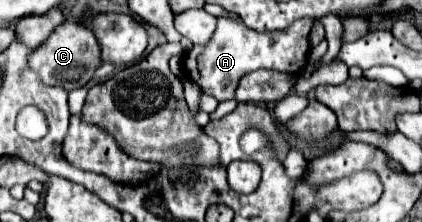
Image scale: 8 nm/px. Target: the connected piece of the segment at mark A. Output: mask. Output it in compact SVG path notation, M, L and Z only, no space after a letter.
M218 16L216 32L212 40L200 48L198 54L198 84L204 88L206 94L222 100L232 100L238 88L238 82L248 72L266 68L278 72L292 72L296 74L300 68L306 66L310 42L308 34L312 28L312 20L296 20L286 30L280 32L256 32L248 28L244 22Z

